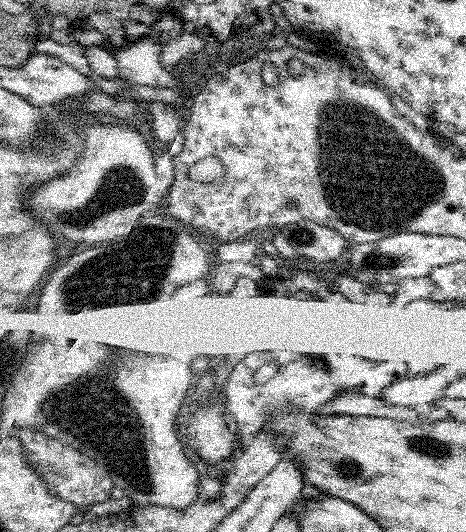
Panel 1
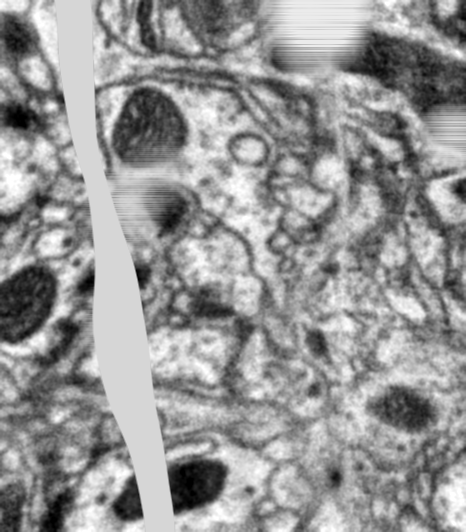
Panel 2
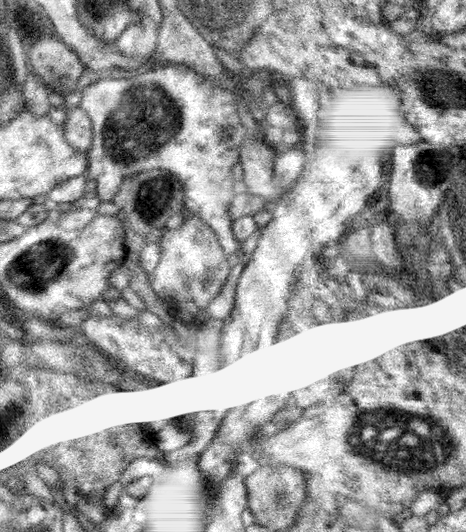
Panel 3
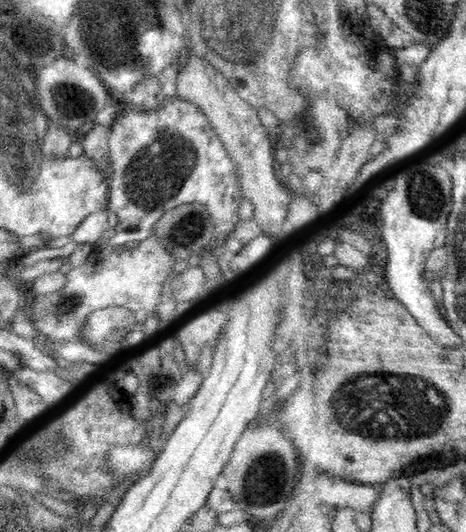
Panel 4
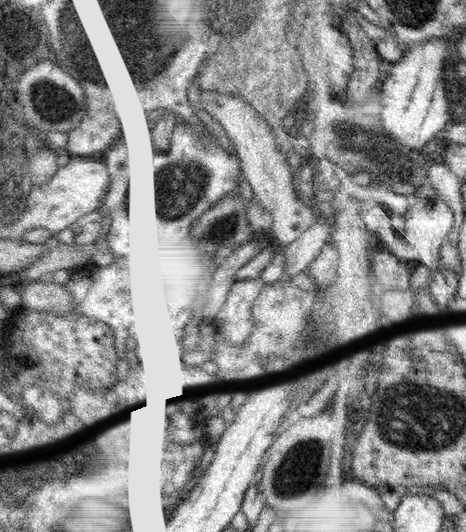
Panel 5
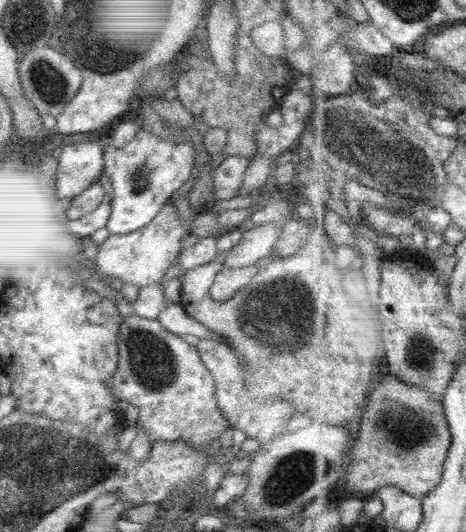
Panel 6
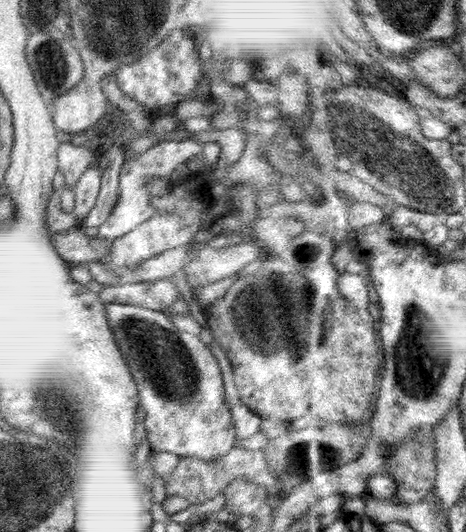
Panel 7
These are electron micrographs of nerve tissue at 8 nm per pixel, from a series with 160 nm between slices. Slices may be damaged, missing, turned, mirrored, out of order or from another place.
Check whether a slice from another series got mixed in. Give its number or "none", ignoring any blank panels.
1

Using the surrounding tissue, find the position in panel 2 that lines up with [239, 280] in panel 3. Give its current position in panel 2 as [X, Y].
[272, 293]

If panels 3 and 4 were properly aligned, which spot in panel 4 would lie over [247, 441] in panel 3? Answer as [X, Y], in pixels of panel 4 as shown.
[229, 417]

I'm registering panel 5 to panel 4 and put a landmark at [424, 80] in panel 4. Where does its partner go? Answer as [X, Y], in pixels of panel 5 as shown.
[406, 63]

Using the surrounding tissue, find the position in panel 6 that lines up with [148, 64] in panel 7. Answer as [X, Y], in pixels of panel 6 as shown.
[145, 65]

